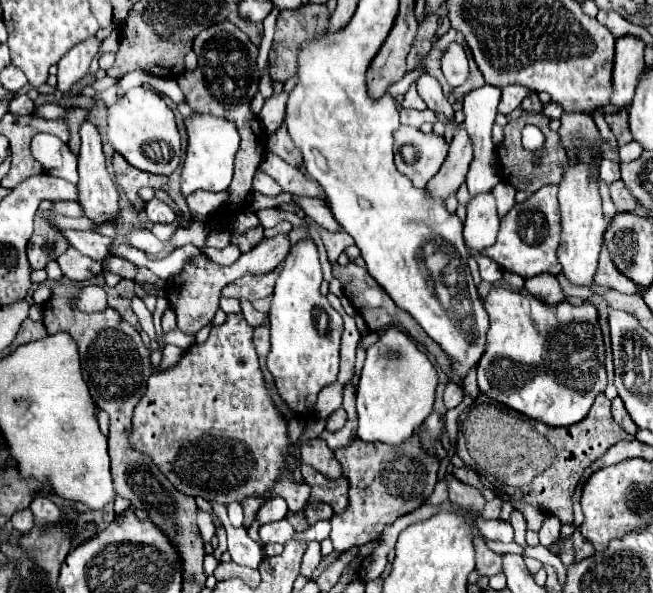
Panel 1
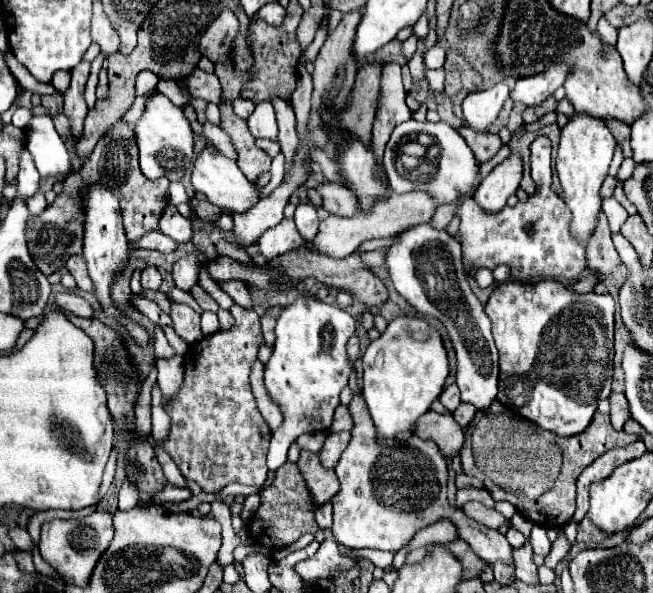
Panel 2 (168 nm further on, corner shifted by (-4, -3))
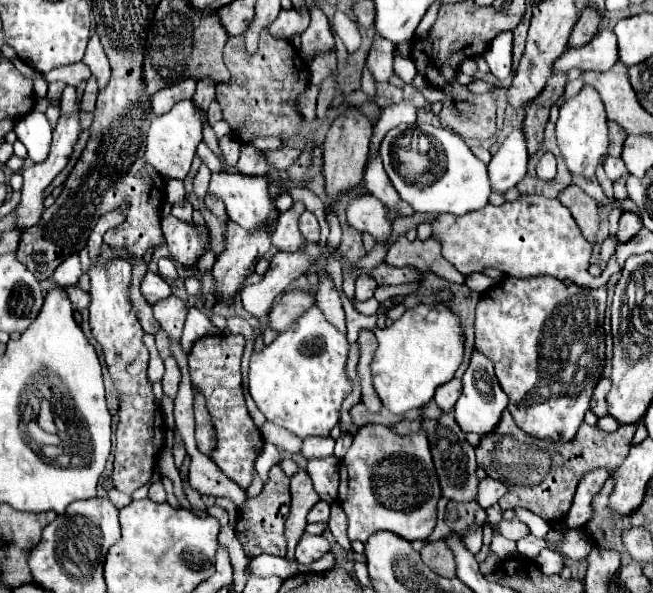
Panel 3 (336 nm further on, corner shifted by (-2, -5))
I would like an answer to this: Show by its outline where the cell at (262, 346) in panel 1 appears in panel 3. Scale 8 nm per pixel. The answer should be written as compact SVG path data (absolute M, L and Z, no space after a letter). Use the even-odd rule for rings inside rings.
M288 291L270 311L270 327L282 333L288 329L300 315L304 315L312 305L314 297L306 291Z

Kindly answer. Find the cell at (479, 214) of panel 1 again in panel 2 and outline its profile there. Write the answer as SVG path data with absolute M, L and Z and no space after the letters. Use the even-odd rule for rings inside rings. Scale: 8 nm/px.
M510 155L500 165L492 169L492 173L478 185L474 193L474 201L486 213L498 213L504 209L508 197L518 189L522 179L522 159L518 155Z

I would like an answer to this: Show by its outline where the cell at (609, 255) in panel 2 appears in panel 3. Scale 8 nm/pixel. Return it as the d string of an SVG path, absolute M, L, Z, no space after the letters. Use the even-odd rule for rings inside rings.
M568 185L560 195L558 199L570 209L572 217L576 219L582 235L594 243L594 235L598 231L598 203L588 197L580 187L576 185Z

